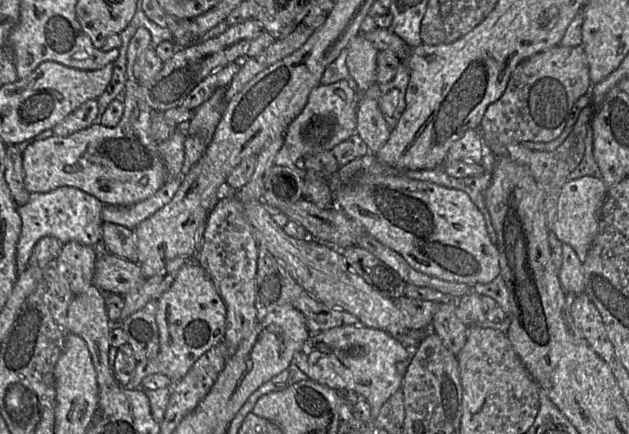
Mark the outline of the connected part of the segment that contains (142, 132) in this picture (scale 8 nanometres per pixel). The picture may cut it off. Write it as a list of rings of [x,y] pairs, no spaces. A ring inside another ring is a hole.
[[[138,28],[127,49],[126,82],[119,98],[124,111],[116,126],[106,127],[97,118],[90,127],[69,136],[53,135],[26,147],[22,152],[24,186],[30,194],[70,186],[93,195],[103,204],[130,206],[149,198],[165,184],[167,172],[159,145],[150,136],[152,109],[141,97],[133,72],[136,59],[150,45],[149,31]]]

